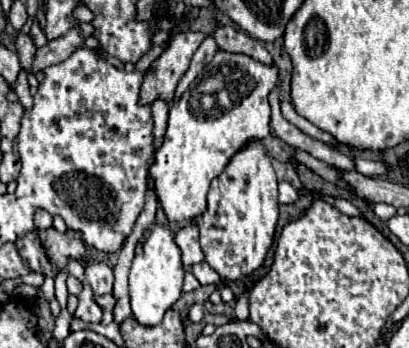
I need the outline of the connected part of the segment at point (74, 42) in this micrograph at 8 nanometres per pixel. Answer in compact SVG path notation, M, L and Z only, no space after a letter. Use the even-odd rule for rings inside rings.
M73 27L67 35L63 35L63 37L59 37L59 39L53 39L53 41L49 41L45 47L41 47L41 49L35 51L31 73L37 75L37 73L43 71L45 67L65 61L65 59L67 59L73 51L77 51L81 45L83 45L83 37L79 35L79 29Z

